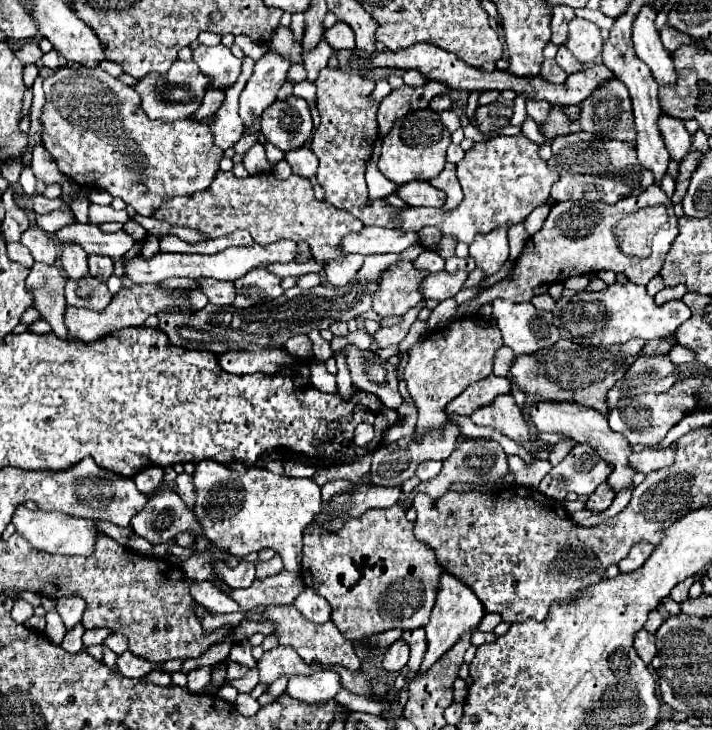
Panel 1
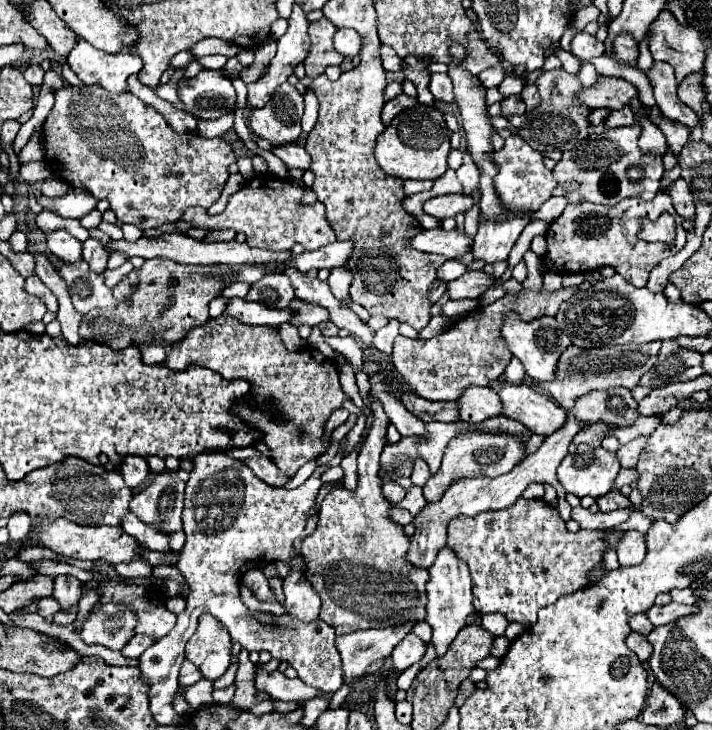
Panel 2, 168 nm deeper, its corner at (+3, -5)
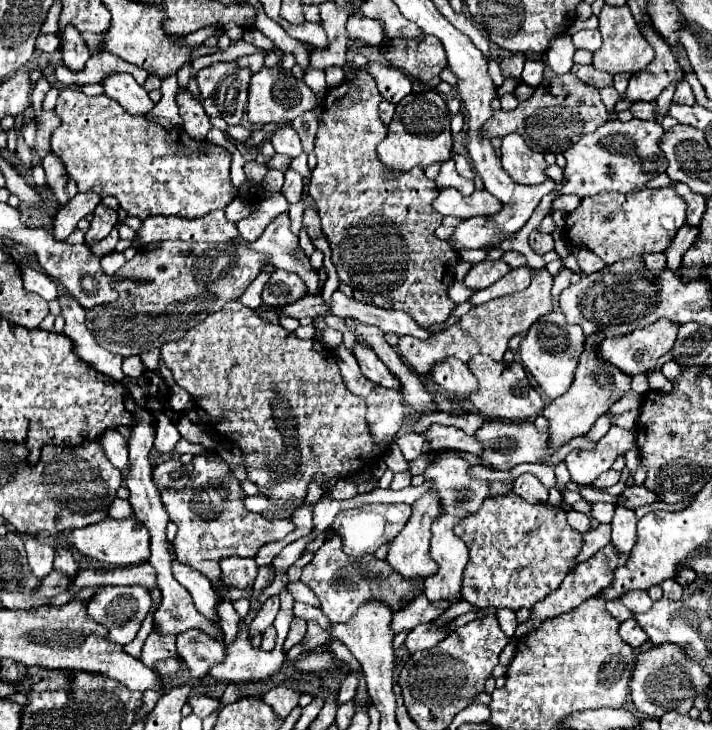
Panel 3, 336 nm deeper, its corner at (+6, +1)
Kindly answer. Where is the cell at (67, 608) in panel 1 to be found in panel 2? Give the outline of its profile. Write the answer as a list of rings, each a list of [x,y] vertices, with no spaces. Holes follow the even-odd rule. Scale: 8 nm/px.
[[[56,576],[54,580],[54,598],[60,602],[60,610],[62,612],[68,612],[72,610],[72,606],[76,606],[82,598],[82,582],[78,578],[72,578],[72,576]]]

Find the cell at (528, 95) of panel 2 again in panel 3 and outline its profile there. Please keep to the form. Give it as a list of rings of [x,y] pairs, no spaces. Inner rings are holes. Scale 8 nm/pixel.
[[[527,60],[521,78],[523,78],[525,84],[535,88],[543,80],[543,70],[545,70],[545,62],[543,60]]]

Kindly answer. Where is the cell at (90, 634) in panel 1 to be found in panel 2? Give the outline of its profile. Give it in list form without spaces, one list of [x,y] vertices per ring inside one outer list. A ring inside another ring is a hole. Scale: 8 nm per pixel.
[[[104,604],[96,616],[92,612],[88,614],[80,636],[86,644],[102,644],[110,650],[120,650],[132,638],[130,630],[134,630],[134,614]]]

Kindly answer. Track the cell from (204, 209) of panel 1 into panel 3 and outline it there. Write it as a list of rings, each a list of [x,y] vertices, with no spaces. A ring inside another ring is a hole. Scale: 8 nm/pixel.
[[[307,208],[307,210],[303,212],[303,226],[307,228],[307,232],[309,232],[311,238],[315,238],[315,236],[321,234],[321,224],[319,224],[319,214],[317,214],[317,210]]]

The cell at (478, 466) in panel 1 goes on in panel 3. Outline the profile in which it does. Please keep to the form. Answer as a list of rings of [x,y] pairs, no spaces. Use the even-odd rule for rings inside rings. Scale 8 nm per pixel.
[[[493,420],[489,424],[485,424],[475,438],[479,438],[479,442],[485,444],[487,452],[483,452],[483,460],[491,462],[495,470],[511,470],[517,464],[523,462],[533,462],[533,464],[549,464],[549,466],[557,466],[559,462],[565,460],[565,456],[573,450],[593,450],[597,444],[593,440],[589,440],[585,434],[583,436],[575,436],[569,442],[565,442],[557,452],[549,454],[549,432],[539,432],[535,428],[533,422],[503,422],[503,420]]]

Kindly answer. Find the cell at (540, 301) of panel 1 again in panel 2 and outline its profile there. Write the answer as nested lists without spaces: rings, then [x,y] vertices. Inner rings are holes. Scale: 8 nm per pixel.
[[[578,286],[560,288],[556,292],[522,290],[520,294],[504,294],[494,304],[480,306],[478,310],[470,312],[468,316],[458,320],[450,330],[438,334],[436,338],[414,340],[398,336],[394,340],[394,352],[392,352],[394,368],[402,376],[404,384],[412,394],[432,402],[458,400],[464,394],[464,390],[468,390],[470,386],[488,386],[508,366],[512,354],[500,336],[504,314],[516,312],[524,320],[534,320],[540,316],[556,316],[560,304],[572,298],[576,292]]]

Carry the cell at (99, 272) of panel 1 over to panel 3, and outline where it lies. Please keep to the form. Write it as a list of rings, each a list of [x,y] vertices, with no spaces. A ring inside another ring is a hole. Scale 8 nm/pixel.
[[[97,204],[91,220],[91,228],[85,234],[85,244],[93,244],[103,240],[115,226],[117,226],[117,210],[107,208],[105,204]]]

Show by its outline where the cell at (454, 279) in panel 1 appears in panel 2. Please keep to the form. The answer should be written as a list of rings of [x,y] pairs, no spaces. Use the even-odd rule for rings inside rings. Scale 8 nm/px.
[[[466,272],[460,278],[452,280],[446,284],[446,292],[452,300],[462,300],[462,298],[480,298],[486,288],[494,280],[486,272]]]

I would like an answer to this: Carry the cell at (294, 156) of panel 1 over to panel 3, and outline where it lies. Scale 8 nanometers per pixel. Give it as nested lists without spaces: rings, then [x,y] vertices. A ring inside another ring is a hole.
[[[283,126],[283,128],[275,130],[275,134],[271,138],[271,144],[275,146],[277,154],[285,154],[289,158],[297,158],[303,150],[299,134],[291,126]]]

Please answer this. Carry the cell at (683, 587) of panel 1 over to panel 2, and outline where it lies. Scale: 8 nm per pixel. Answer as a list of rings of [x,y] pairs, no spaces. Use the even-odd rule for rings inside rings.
[[[692,588],[672,590],[672,592],[670,592],[670,596],[672,596],[672,600],[682,602],[682,604],[694,604],[694,602],[696,602],[696,596],[694,596],[694,590],[692,590]]]

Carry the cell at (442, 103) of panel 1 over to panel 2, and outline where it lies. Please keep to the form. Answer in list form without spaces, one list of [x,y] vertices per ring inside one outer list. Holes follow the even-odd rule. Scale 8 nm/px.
[[[404,58],[404,74],[408,80],[414,82],[416,90],[418,90],[418,102],[434,106],[434,96],[428,90],[428,80],[430,80],[430,72],[426,70],[426,64],[430,60],[422,60],[422,58]]]

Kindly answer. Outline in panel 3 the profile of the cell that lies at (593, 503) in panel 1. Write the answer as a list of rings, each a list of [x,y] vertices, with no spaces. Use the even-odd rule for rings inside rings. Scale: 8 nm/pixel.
[[[631,486],[627,488],[623,494],[621,494],[621,500],[619,504],[635,510],[639,506],[645,506],[645,504],[653,504],[653,502],[659,502],[661,498],[653,492],[653,490],[647,490],[645,486]]]

